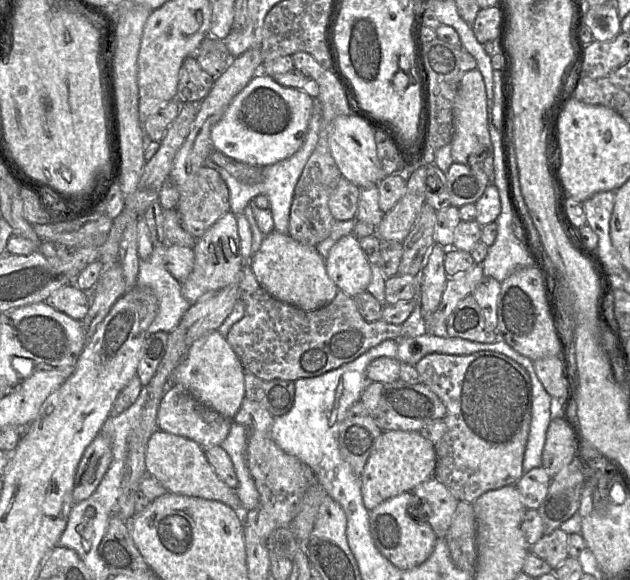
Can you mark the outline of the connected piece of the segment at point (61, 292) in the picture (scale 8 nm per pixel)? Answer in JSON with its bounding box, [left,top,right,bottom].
[46,285,91,322]

